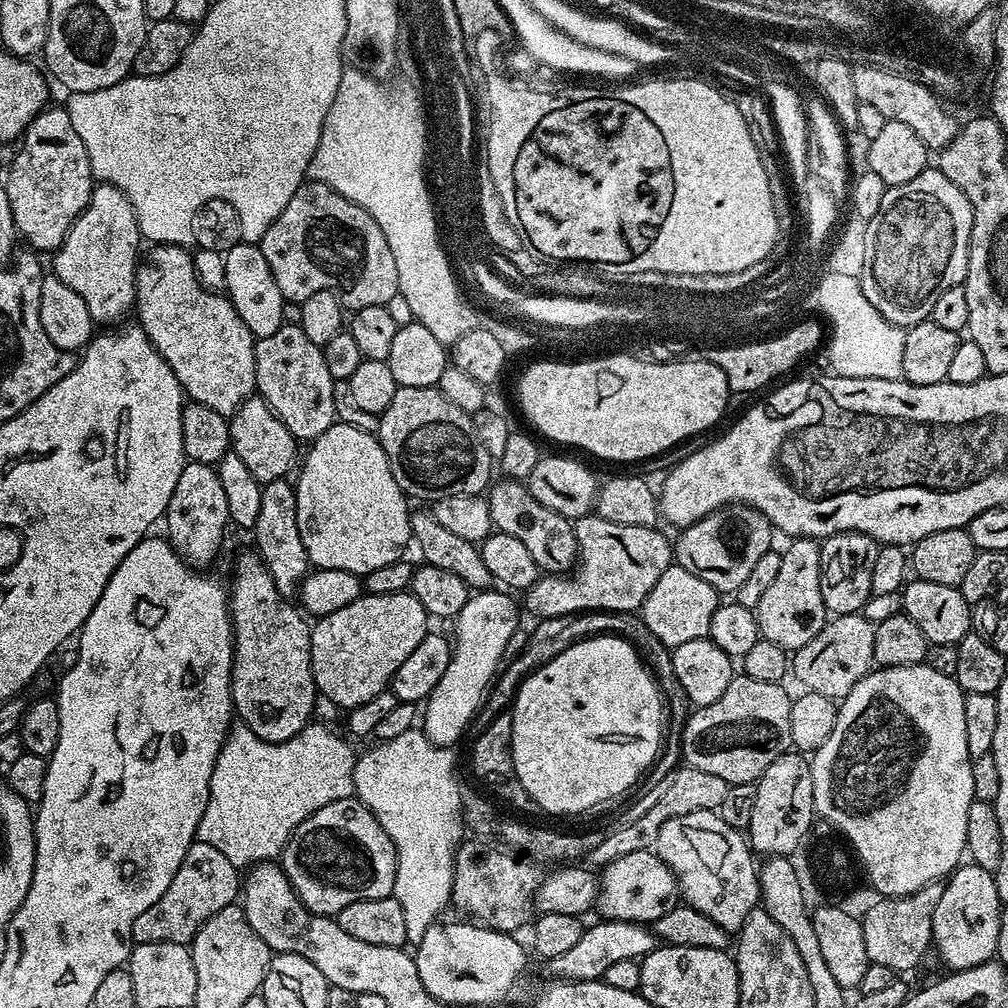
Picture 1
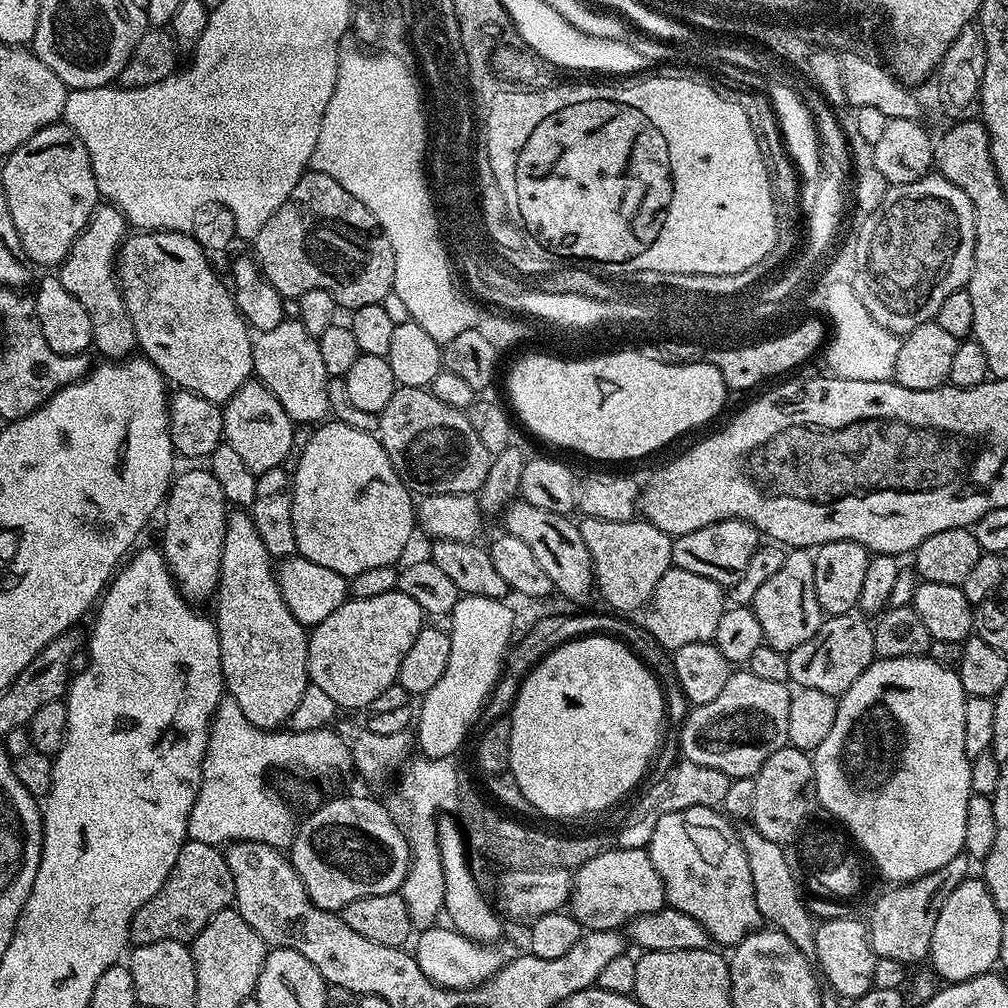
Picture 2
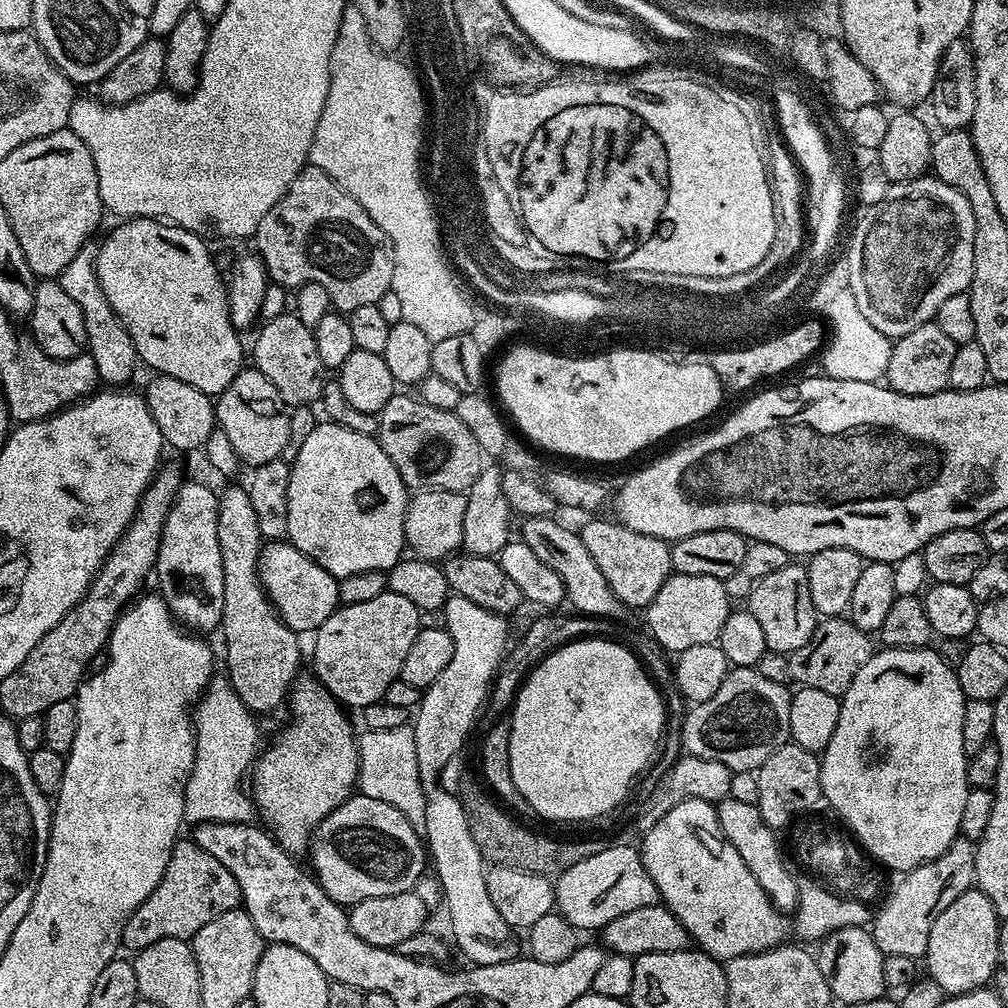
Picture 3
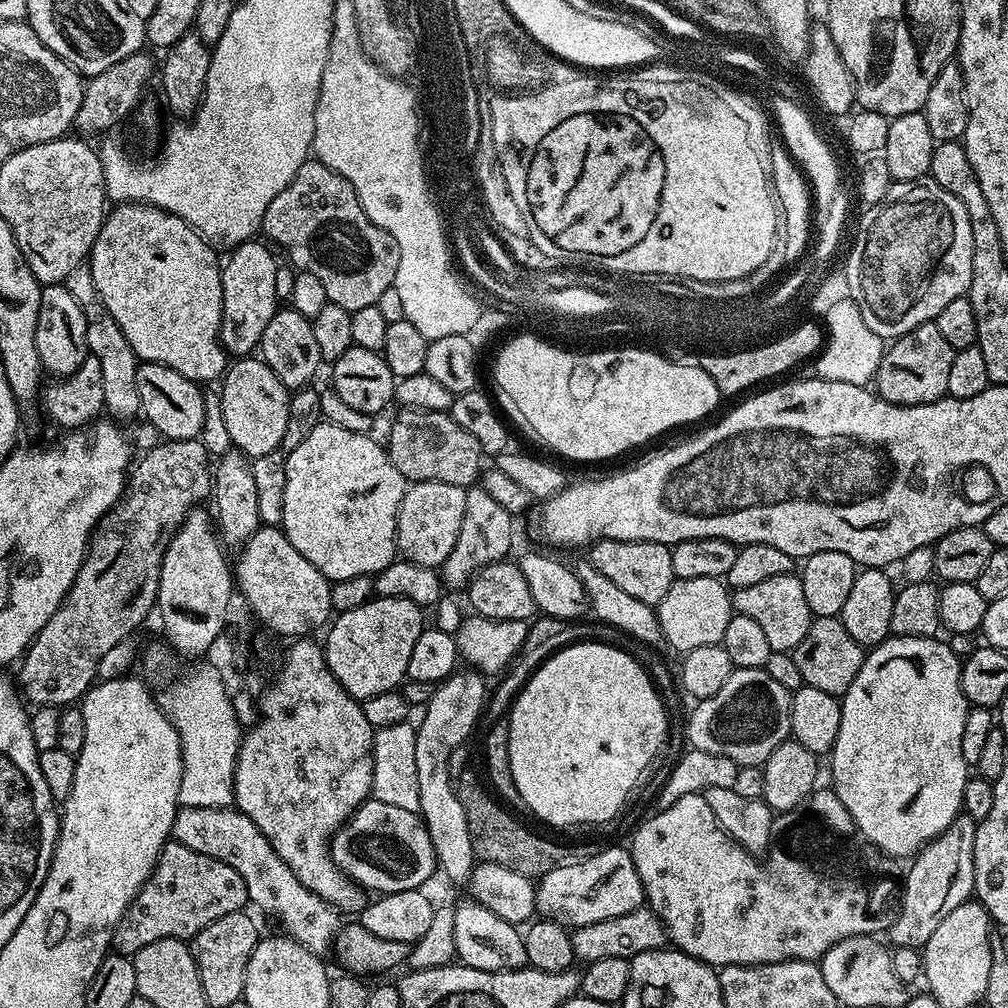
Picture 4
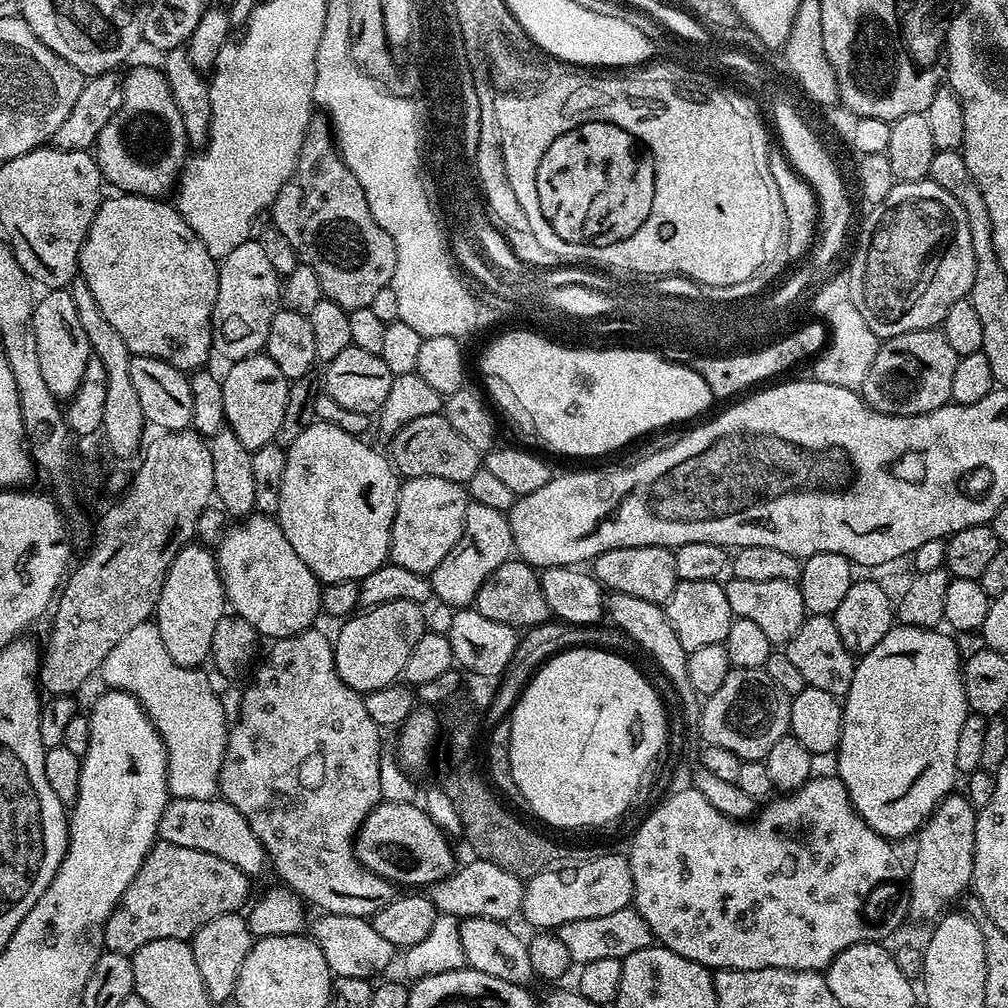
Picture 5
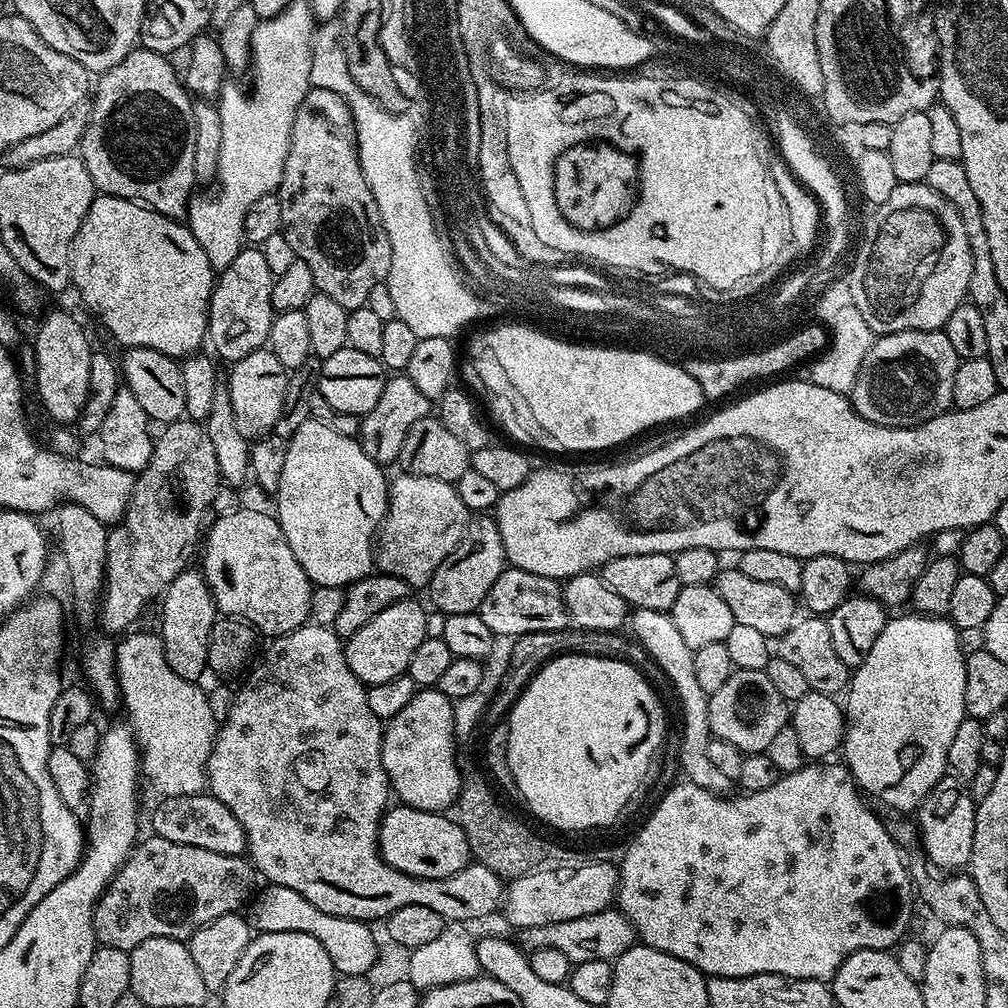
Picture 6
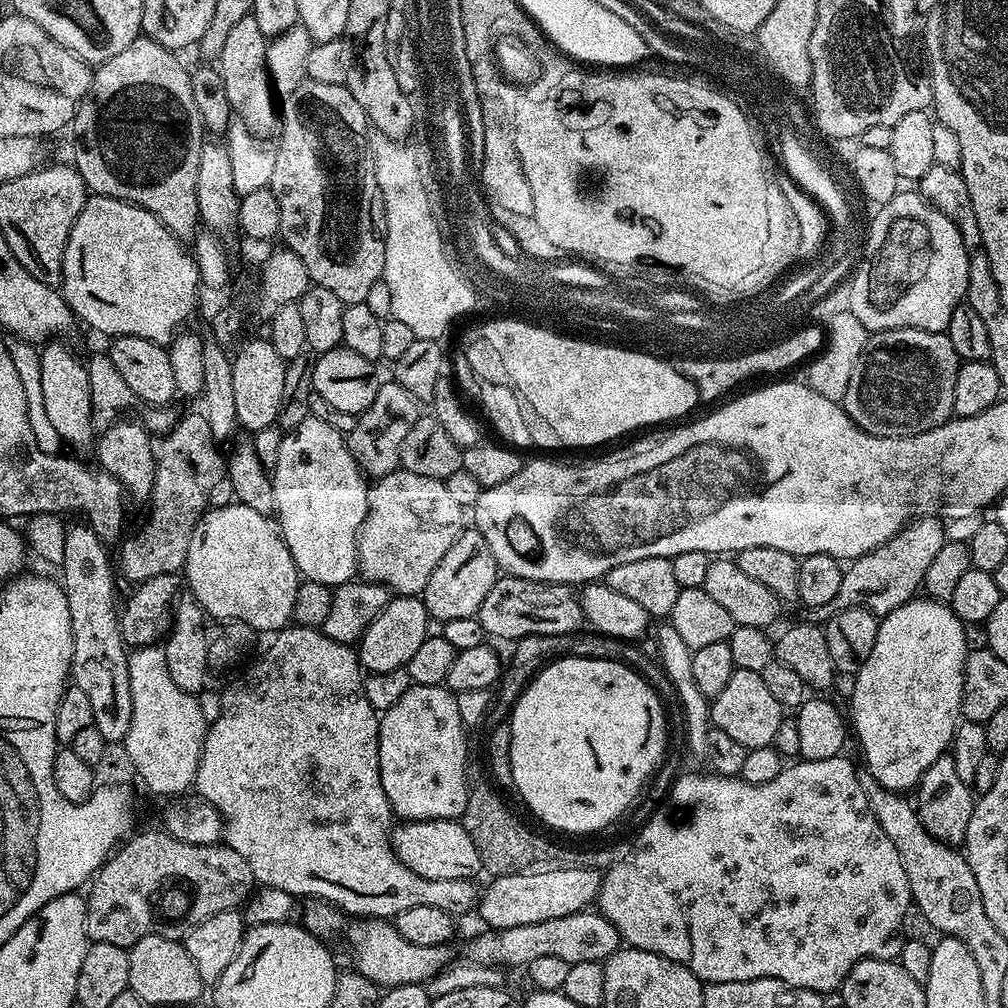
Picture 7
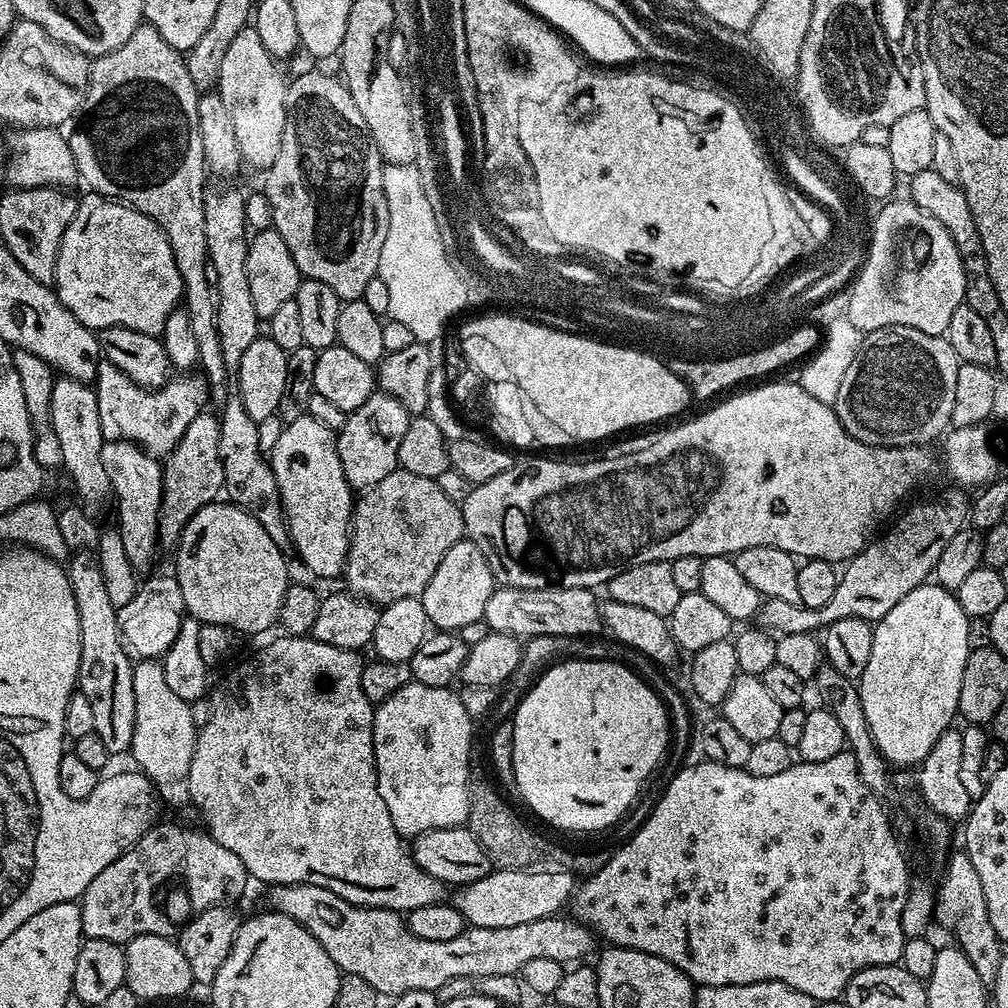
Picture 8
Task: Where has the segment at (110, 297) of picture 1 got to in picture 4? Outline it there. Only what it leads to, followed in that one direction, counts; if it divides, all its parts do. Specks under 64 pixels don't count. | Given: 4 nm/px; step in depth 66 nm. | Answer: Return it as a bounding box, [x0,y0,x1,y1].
[63,263,141,422]

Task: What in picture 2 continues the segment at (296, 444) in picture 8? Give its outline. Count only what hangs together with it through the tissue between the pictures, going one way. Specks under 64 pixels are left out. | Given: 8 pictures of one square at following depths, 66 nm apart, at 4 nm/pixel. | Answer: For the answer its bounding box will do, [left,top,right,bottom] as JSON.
[290,418,418,578]

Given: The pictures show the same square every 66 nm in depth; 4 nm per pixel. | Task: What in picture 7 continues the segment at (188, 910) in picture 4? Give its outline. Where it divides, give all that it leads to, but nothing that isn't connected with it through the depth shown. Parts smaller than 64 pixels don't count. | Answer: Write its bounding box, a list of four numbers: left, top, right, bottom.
[86,830,254,950]

